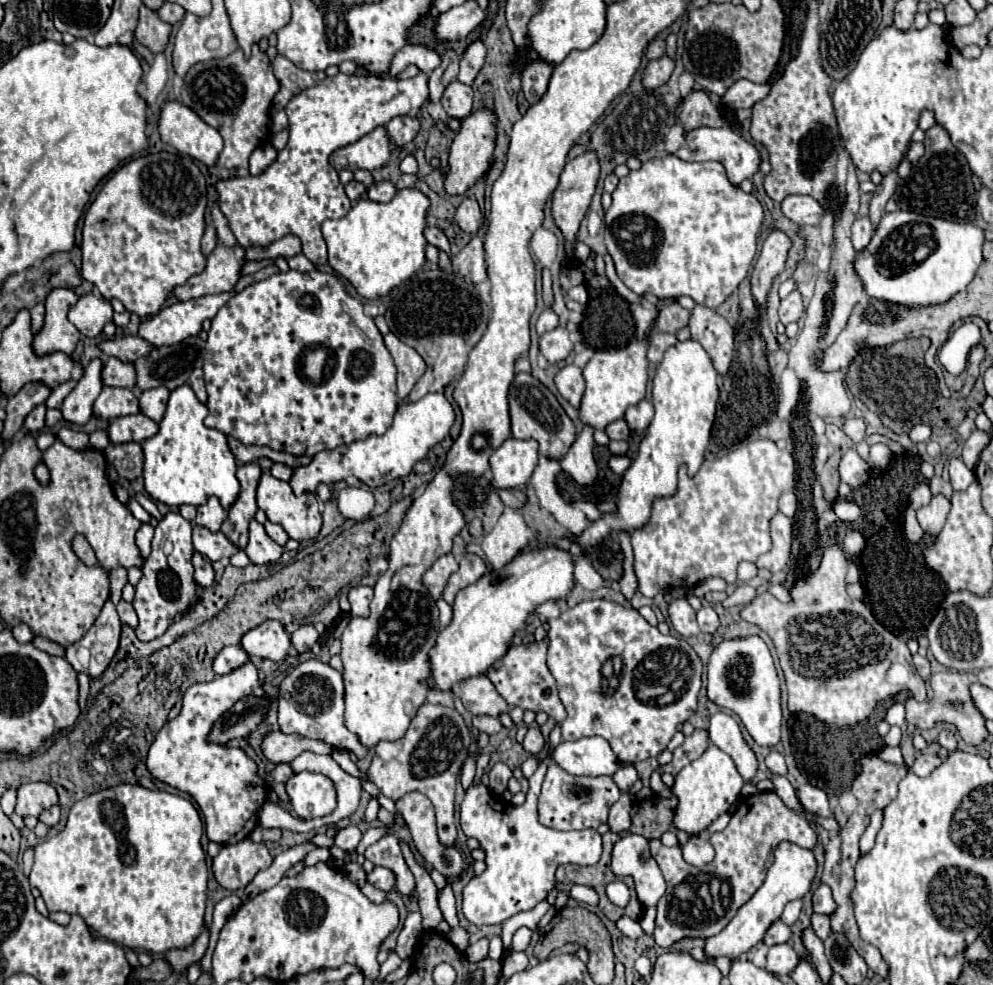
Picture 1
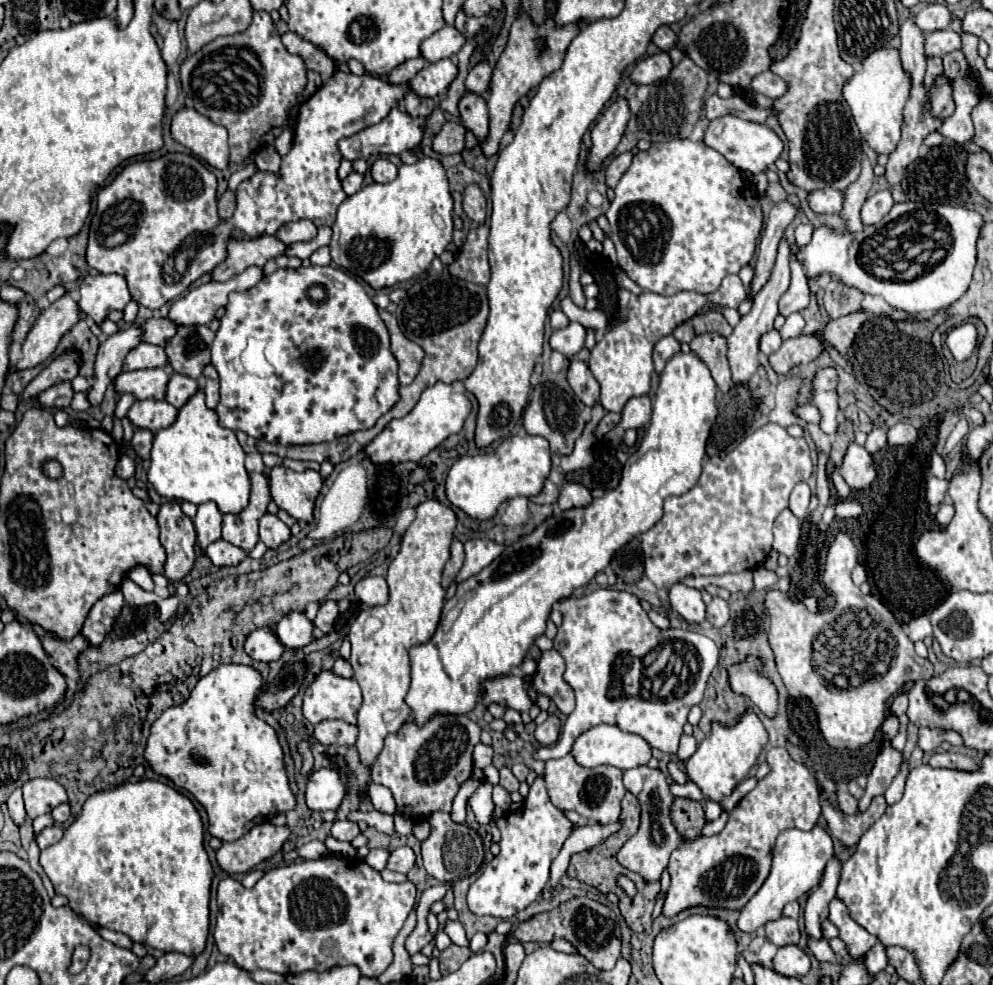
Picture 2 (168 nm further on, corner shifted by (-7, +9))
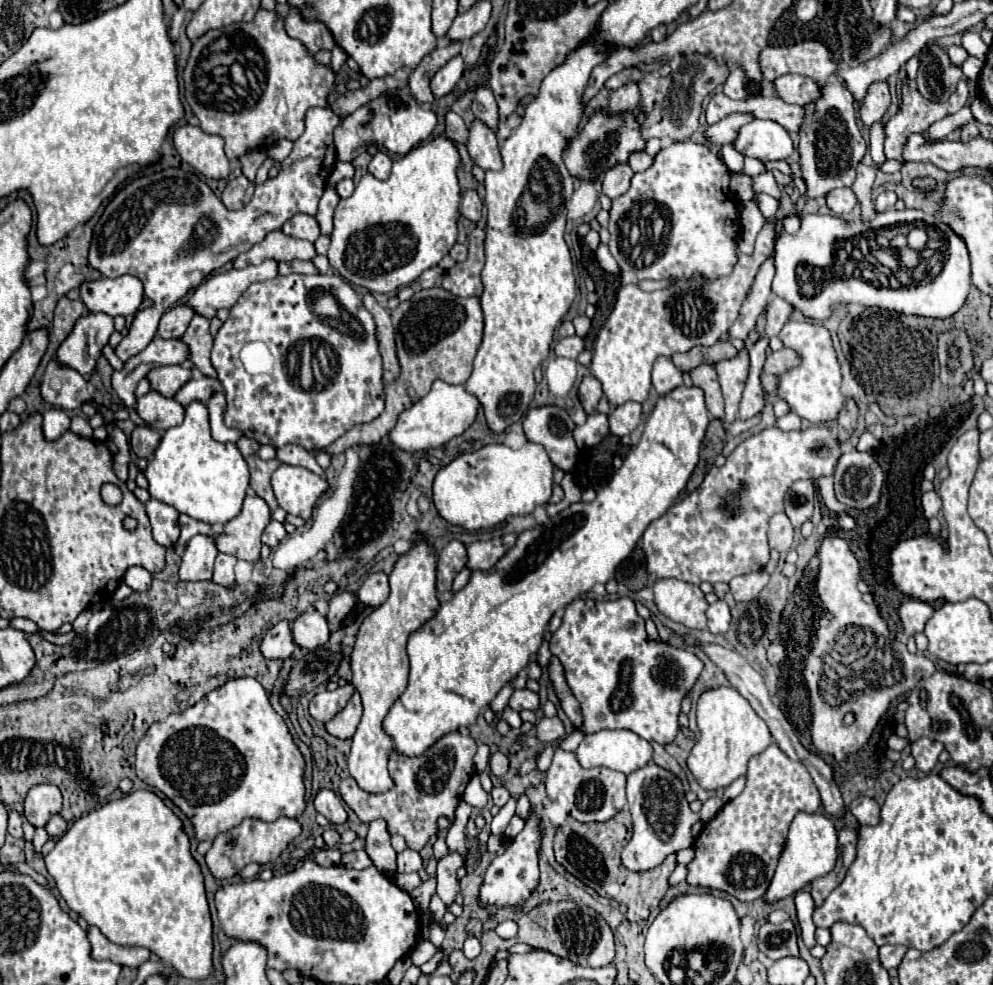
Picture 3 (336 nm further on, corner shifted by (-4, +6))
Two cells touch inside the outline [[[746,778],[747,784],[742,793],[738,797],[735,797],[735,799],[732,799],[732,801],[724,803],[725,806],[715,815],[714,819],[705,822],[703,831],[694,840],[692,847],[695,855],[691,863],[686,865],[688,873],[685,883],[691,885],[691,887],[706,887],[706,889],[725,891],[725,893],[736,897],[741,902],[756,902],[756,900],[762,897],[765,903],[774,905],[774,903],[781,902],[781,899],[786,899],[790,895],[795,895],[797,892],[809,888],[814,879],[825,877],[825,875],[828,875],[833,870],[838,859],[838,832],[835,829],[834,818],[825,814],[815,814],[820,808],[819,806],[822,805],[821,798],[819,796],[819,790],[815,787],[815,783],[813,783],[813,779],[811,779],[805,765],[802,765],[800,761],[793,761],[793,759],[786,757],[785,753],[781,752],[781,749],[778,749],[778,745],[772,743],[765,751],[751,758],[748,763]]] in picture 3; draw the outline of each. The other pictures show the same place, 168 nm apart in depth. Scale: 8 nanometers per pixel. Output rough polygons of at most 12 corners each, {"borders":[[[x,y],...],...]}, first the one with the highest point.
{"borders":[[[769,745],[692,845],[685,883],[756,902],[821,798]],[[799,813],[767,891],[769,905],[809,888],[838,859],[834,818]]]}

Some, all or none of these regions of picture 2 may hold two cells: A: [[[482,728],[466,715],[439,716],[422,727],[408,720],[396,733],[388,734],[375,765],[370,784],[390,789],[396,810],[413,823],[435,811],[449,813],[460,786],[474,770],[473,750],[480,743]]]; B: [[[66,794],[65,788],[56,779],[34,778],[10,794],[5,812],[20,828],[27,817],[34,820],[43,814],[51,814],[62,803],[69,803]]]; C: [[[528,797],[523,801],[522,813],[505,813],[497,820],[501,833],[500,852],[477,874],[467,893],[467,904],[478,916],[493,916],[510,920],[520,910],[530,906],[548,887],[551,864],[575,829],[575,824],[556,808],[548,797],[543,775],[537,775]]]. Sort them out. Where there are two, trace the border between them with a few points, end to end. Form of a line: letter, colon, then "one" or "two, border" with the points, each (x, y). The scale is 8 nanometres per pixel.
A: one
B: two, border (20, 787), (23, 802), (27, 816)
C: one

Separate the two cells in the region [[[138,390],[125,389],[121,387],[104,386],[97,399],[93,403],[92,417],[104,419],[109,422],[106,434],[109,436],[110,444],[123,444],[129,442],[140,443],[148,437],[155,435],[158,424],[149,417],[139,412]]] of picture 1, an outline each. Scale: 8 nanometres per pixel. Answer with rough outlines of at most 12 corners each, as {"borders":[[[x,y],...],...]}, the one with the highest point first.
{"borders":[[[104,386],[92,417],[107,422],[139,412],[138,390]],[[137,414],[109,422],[110,444],[140,443],[155,435],[158,424]]]}

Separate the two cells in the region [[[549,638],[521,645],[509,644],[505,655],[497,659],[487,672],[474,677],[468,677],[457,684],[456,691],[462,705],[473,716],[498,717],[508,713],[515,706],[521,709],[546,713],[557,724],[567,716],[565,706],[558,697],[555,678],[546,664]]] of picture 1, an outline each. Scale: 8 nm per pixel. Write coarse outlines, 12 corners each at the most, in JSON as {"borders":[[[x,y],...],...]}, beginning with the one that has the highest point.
{"borders":[[[549,638],[509,644],[484,674],[510,708],[567,711],[546,664]],[[485,674],[457,684],[473,716],[498,717],[509,705]]]}

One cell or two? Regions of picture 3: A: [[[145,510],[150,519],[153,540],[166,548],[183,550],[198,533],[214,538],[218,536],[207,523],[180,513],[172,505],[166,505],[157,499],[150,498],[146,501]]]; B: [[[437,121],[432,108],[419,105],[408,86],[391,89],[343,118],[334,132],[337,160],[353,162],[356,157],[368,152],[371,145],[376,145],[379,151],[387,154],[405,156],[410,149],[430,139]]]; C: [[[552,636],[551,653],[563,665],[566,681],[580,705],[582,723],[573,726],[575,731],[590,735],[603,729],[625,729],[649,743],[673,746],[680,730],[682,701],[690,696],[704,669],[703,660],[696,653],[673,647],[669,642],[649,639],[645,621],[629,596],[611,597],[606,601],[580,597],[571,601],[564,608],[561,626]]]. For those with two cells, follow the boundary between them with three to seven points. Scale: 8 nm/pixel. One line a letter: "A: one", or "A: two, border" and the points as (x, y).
A: two, border (180, 513), (177, 516), (179, 535), (174, 546)
B: one
C: one

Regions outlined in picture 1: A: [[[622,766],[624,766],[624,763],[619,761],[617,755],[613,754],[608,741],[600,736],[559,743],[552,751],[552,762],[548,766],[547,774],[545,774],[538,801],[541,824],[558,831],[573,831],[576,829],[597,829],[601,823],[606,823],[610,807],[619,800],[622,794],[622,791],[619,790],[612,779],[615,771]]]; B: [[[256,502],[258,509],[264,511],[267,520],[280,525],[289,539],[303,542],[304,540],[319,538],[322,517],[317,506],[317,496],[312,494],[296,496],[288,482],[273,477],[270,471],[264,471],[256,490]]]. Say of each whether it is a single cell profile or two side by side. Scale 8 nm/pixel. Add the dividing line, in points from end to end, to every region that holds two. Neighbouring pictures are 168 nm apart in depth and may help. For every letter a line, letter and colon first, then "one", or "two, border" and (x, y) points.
A: two, border (552, 762), (556, 762), (570, 774), (611, 776)
B: one

